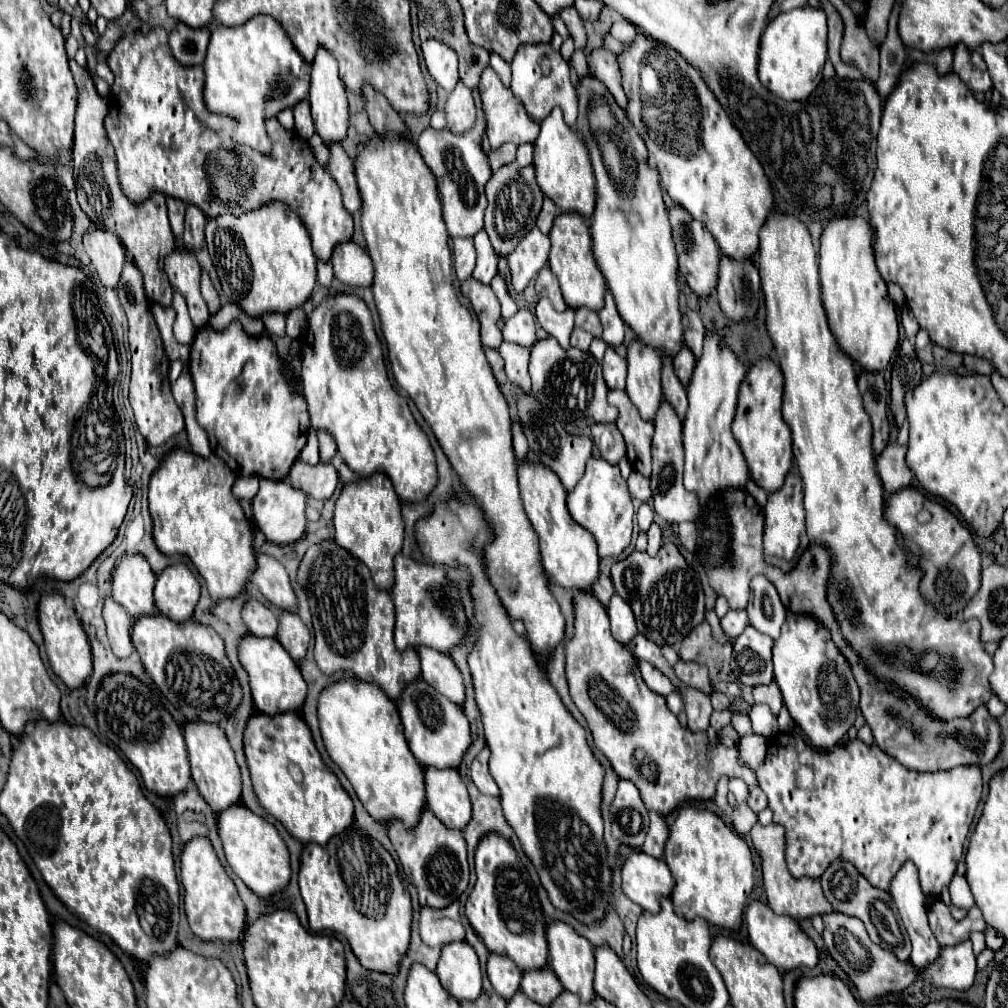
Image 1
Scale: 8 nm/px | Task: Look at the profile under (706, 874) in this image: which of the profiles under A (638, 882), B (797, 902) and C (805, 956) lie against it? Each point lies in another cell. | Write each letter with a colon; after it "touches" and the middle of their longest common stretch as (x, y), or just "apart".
A: touches (670, 874)
B: touches (752, 847)
C: touches (743, 911)

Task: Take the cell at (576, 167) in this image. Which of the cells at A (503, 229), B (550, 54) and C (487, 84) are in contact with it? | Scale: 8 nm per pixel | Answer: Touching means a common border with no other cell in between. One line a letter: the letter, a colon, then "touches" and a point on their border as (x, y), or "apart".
A: touches (536, 180)
B: touches (562, 114)
C: touches (537, 132)

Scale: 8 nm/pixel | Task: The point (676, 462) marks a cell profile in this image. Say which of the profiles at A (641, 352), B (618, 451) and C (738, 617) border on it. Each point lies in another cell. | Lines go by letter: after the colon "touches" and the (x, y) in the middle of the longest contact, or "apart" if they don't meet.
A: touches (656, 411)
B: apart
C: apart

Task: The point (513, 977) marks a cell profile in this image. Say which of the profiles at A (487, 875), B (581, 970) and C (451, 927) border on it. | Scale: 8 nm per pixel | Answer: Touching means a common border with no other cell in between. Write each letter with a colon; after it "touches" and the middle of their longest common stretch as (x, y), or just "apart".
A: touches (508, 958)
B: apart
C: apart

